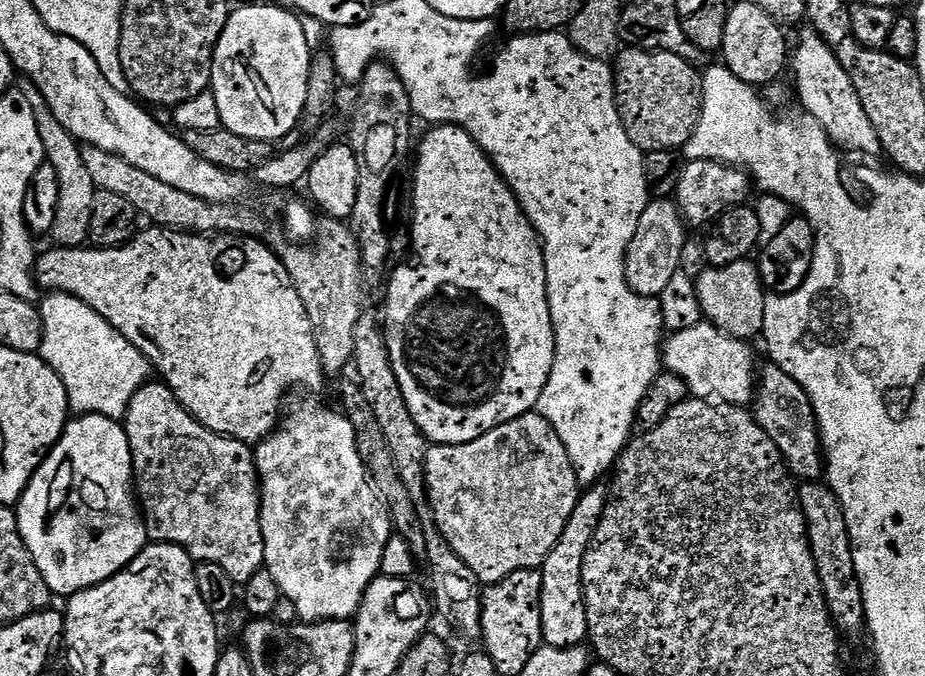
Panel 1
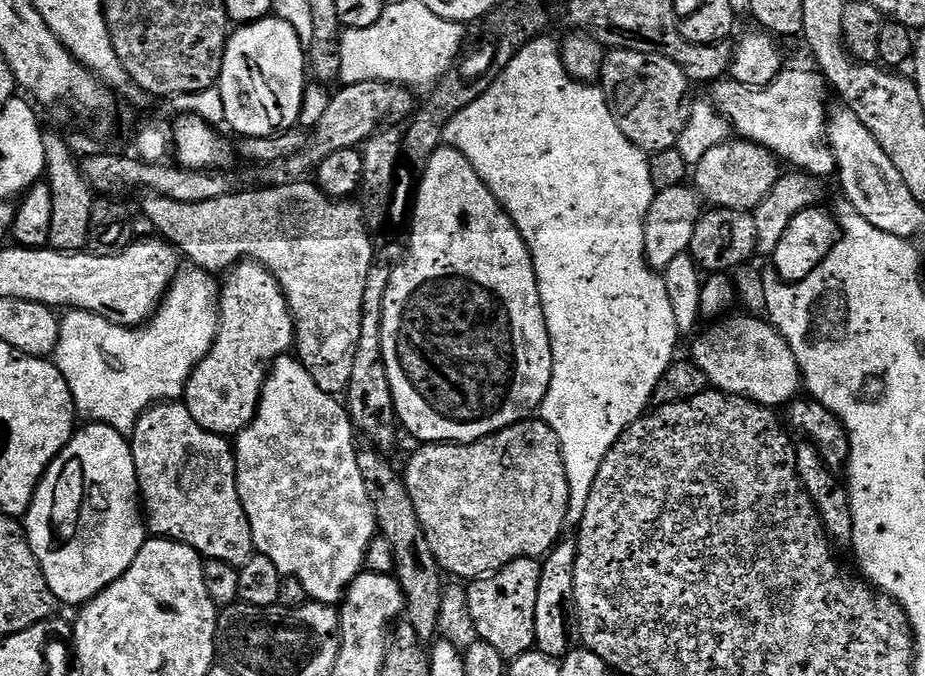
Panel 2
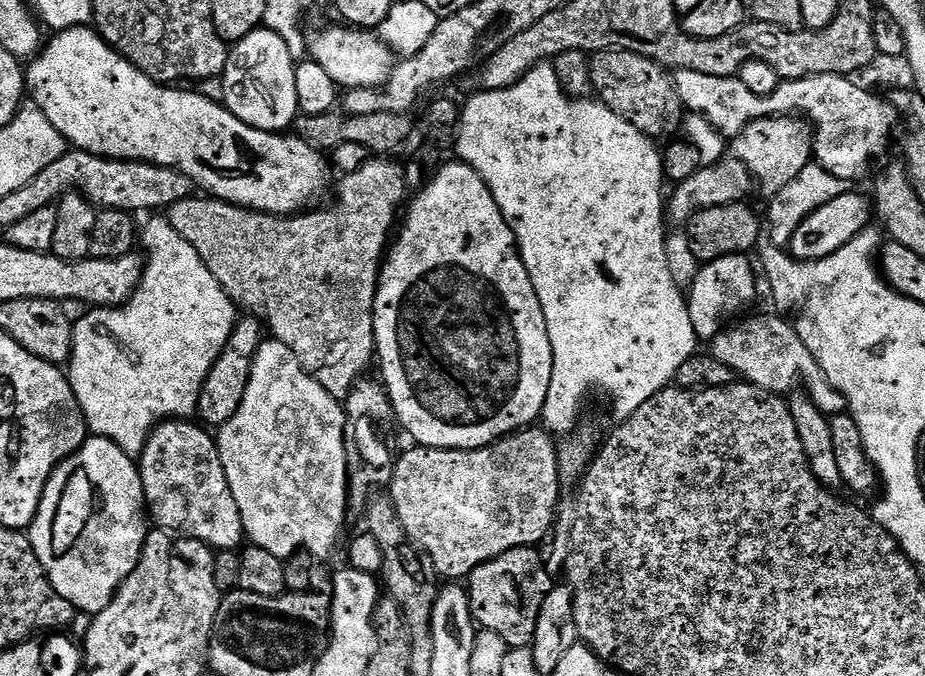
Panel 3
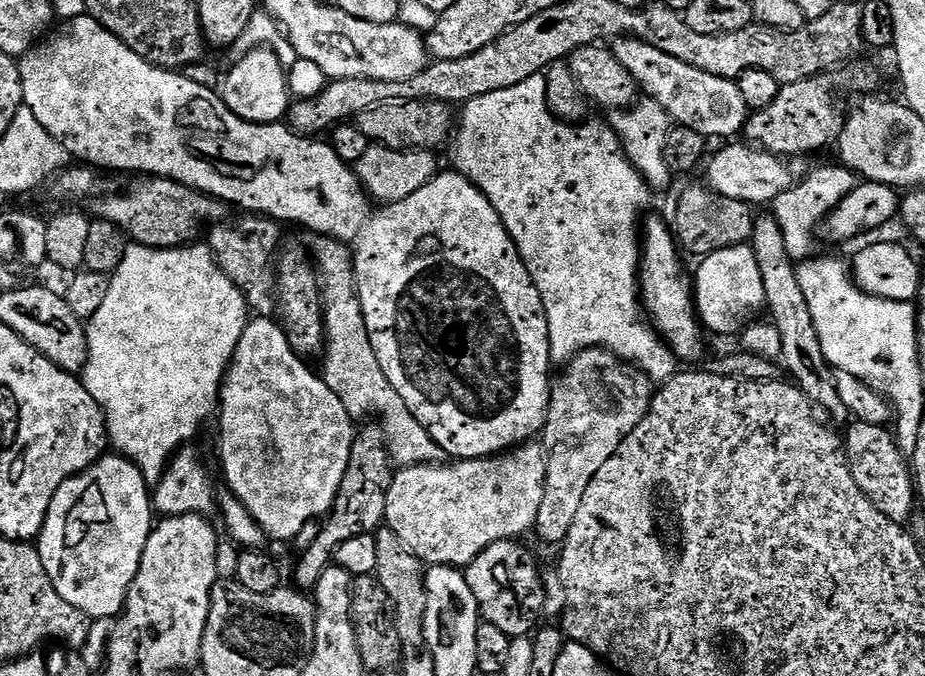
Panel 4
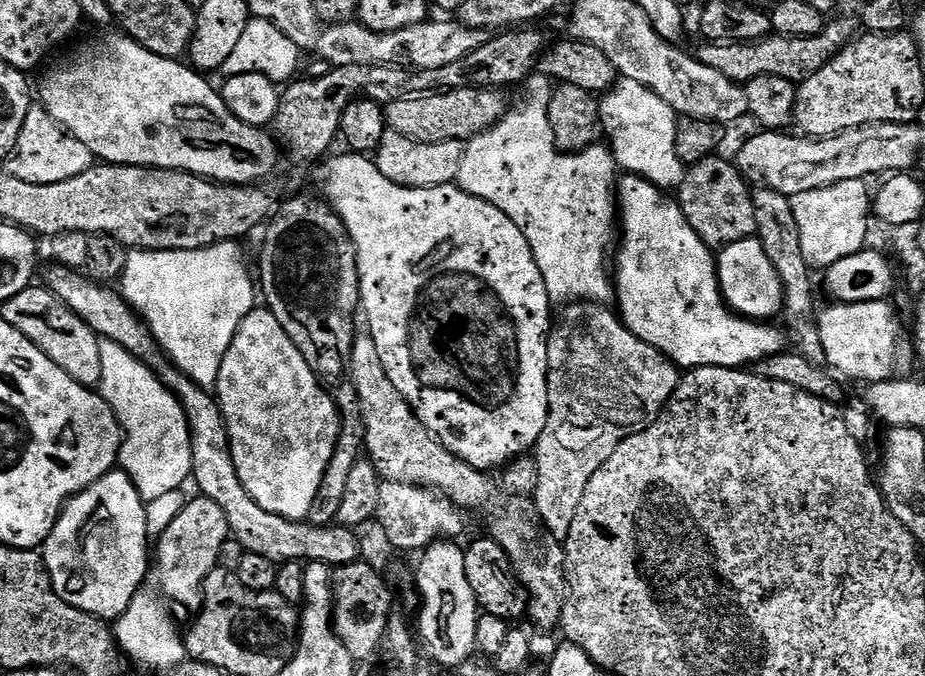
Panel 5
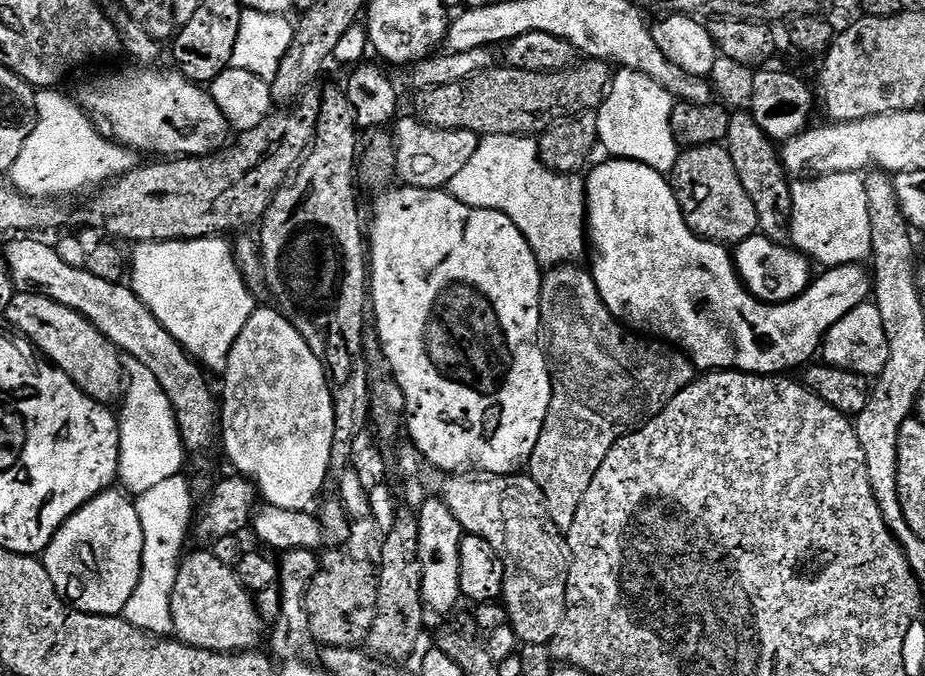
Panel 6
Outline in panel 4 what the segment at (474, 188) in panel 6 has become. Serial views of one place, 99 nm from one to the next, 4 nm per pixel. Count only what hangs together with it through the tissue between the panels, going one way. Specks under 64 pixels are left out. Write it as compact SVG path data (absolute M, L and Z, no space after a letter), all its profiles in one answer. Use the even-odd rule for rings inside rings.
M543 74L526 78L526 82L518 82L518 86L510 86L506 90L498 90L494 94L486 94L477 100L469 100L463 109L464 117L459 117L458 131L455 133L456 145L452 148L452 160L455 171L464 176L487 200L490 206L502 218L510 238L516 243L526 270L530 270L530 278L534 286L538 286L538 294L542 298L542 306L548 323L548 341L552 347L552 363L556 366L567 365L581 352L589 348L606 348L621 360L638 366L649 380L663 382L676 375L678 361L672 355L672 349L664 343L659 332L646 319L642 307L640 290L640 270L642 267L642 219L640 215L648 208L654 197L643 174L633 166L631 159L624 152L620 136L612 128L611 123L592 124L593 122L561 122L548 110L548 87Z

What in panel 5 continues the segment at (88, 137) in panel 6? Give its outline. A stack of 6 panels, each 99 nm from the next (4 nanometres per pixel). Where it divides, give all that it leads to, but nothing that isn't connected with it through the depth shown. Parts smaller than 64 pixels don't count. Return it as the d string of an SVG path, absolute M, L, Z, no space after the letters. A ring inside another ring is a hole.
M34 106L26 114L22 134L16 143L15 152L7 161L6 168L13 176L22 178L22 182L49 184L50 182L66 182L82 174L87 168L93 167L93 164L94 157L90 149L82 146L78 138L74 138L60 125L54 123L43 106Z

